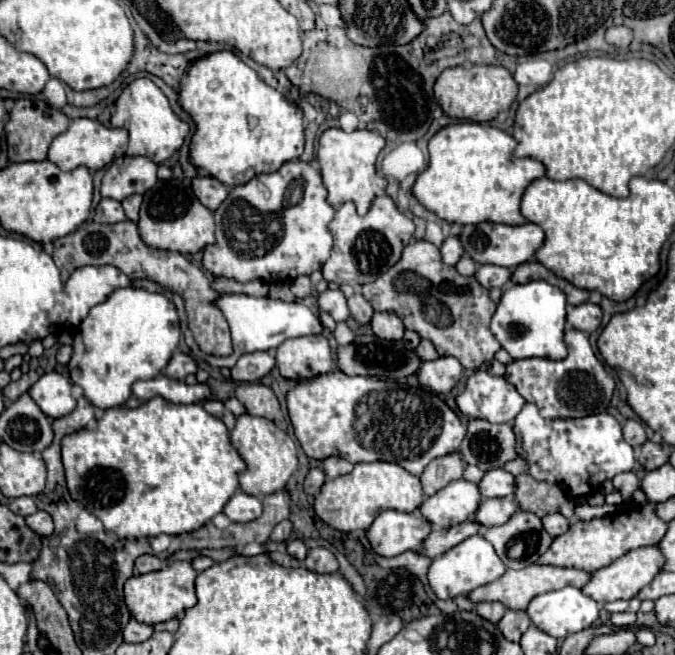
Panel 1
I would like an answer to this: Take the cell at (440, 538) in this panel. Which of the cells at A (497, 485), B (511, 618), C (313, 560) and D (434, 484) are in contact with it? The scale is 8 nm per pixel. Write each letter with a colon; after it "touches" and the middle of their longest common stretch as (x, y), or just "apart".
A: apart
B: apart
C: apart
D: apart

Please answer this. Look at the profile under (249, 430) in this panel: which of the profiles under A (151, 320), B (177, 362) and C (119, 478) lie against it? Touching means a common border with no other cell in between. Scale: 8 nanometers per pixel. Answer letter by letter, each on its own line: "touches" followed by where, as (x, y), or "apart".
A: apart
B: apart
C: touches (240, 457)

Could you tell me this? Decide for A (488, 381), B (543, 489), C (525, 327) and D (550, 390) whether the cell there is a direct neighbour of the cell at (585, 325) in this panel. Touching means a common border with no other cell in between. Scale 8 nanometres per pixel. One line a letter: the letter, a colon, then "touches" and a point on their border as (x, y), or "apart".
A: apart
B: apart
C: touches (566, 316)
D: touches (578, 329)

